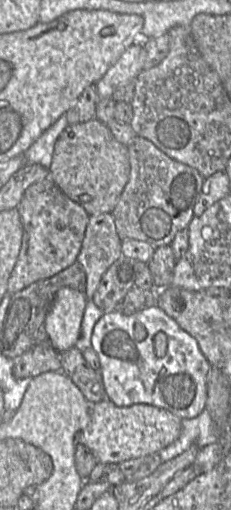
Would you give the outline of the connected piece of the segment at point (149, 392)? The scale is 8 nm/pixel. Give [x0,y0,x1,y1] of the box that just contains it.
[91,303,211,419]

